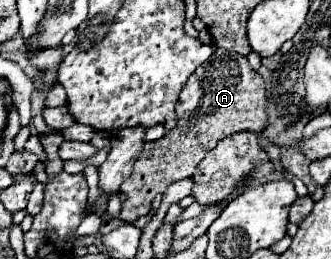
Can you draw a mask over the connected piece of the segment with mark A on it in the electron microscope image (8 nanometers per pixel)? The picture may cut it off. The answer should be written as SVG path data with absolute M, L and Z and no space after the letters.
M215 49L213 55L187 79L179 95L177 127L159 141L143 145L131 177L121 185L121 193L127 199L123 201L123 211L117 217L125 223L133 223L135 219L147 215L153 197L165 193L173 181L191 177L205 153L223 137L237 131L261 133L267 123L265 101L265 81L251 69L247 57Z

